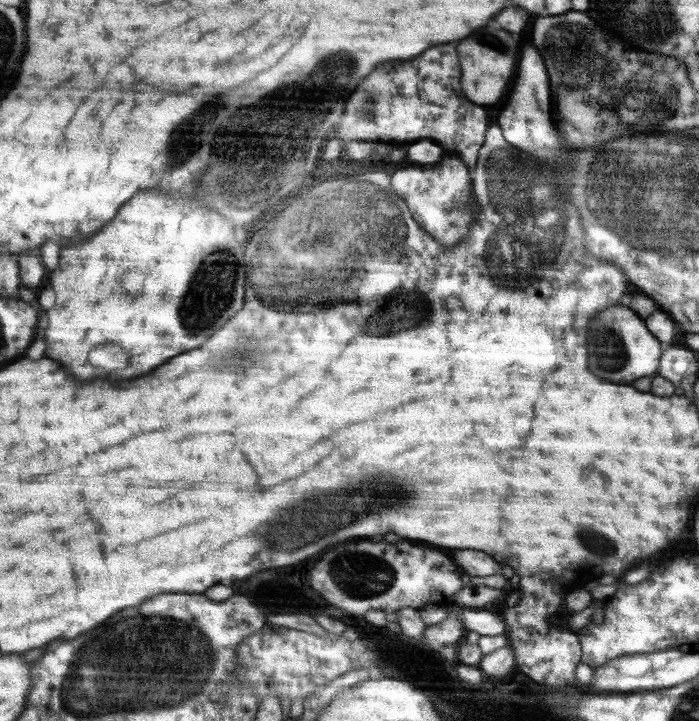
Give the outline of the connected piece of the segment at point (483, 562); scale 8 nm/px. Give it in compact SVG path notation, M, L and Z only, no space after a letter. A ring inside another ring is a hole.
M458 550L458 552L454 552L454 560L458 560L458 564L462 564L462 568L470 576L494 576L494 574L500 574L504 578L512 578L514 576L514 570L510 566L498 564L496 560L492 560L484 552Z

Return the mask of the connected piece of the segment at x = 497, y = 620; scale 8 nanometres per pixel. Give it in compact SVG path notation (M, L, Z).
M487 608L457 610L458 620L466 624L466 630L481 636L498 636L507 634L505 620L502 615L493 614Z

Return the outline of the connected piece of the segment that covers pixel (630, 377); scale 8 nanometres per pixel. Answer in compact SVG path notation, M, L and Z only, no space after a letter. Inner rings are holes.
M620 304L604 308L598 316L590 320L590 372L602 376L606 380L614 380L614 384L630 384L642 376L654 376L658 370L658 362L662 356L660 341L649 331L648 325L638 313Z

